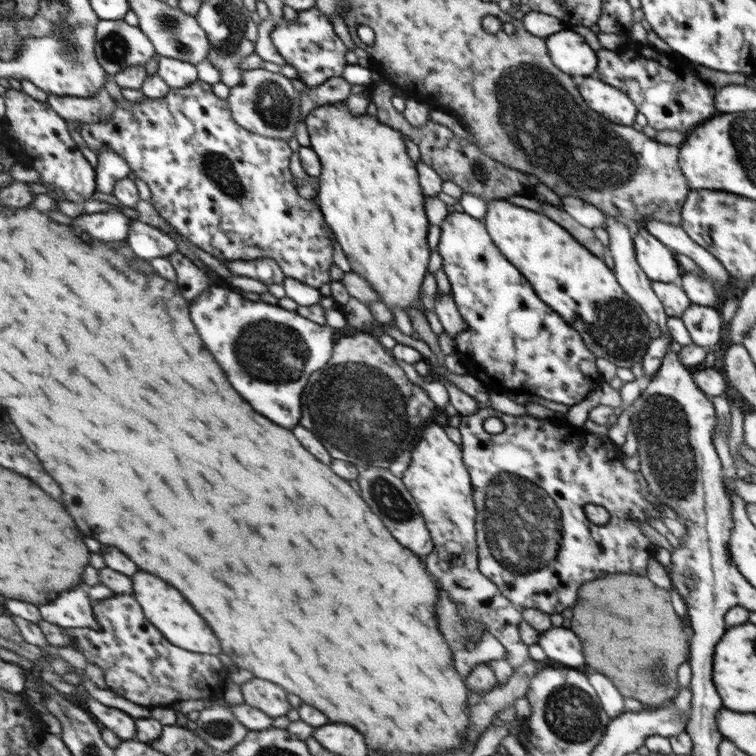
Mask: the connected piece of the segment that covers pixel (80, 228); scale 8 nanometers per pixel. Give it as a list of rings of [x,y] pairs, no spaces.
[[[122,210],[85,214],[76,217],[71,228],[76,234],[88,233],[93,239],[106,242],[126,241],[130,237],[134,218],[128,217]]]

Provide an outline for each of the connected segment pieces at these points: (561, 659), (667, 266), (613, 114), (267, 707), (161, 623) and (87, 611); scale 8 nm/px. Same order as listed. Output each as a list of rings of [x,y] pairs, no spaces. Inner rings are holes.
[[[552,628],[540,633],[539,644],[549,659],[561,666],[582,666],[584,656],[582,656],[582,644],[578,636],[568,630],[568,628]]]
[[[639,228],[633,242],[636,244],[637,261],[652,281],[666,284],[680,281],[684,271],[676,259],[675,252],[644,228]]]
[[[595,76],[585,77],[580,87],[581,98],[599,115],[610,122],[621,123],[622,126],[630,126],[634,122],[637,105],[624,91],[609,86]]]
[[[258,677],[240,686],[245,704],[261,710],[272,719],[287,714],[290,704],[286,700],[286,692],[280,686]]]
[[[138,572],[133,576],[135,595],[141,602],[144,610],[155,627],[174,646],[182,647],[184,650],[198,651],[198,653],[208,653],[211,655],[220,654],[220,644],[212,630],[206,626],[202,616],[196,614],[196,610],[182,598],[182,594],[168,586],[164,580],[152,576],[150,572]]]
[[[78,586],[60,594],[52,604],[39,605],[42,616],[48,622],[57,624],[64,629],[98,627],[95,614],[95,601],[88,588]]]

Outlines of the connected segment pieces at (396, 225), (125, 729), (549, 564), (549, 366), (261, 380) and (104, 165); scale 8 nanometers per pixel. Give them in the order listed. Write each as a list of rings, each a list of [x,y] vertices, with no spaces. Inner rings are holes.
[[[344,102],[341,105],[316,107],[303,119],[310,134],[310,147],[322,162],[322,170],[317,178],[320,182],[318,202],[326,224],[333,230],[337,242],[352,265],[352,271],[370,283],[390,310],[393,307],[403,310],[412,307],[425,314],[424,306],[419,309],[418,301],[422,303],[420,280],[424,282],[430,258],[426,244],[428,220],[424,214],[424,194],[418,184],[416,166],[406,154],[402,132],[380,122],[377,117],[352,115]]]
[[[96,698],[86,700],[89,710],[96,716],[103,726],[115,732],[123,741],[134,740],[139,733],[137,720],[118,708],[110,708]]]
[[[488,407],[462,416],[457,430],[461,432],[462,459],[470,472],[473,500],[478,512],[476,540],[480,573],[522,609],[533,608],[549,615],[560,614],[578,602],[580,586],[598,578],[602,572],[646,576],[654,548],[640,524],[648,523],[650,518],[661,521],[670,518],[686,524],[682,515],[668,505],[661,505],[657,496],[651,494],[646,478],[640,471],[630,472],[624,466],[625,455],[607,435],[592,434],[586,428],[576,428],[570,422],[558,426],[552,419],[539,419],[528,414],[513,416]],[[489,415],[497,416],[504,422],[503,432],[489,435],[484,430],[484,420]],[[586,504],[606,508],[610,514],[609,521],[604,525],[592,523],[584,513]]]
[[[454,211],[448,213],[440,229],[442,235],[437,250],[442,256],[442,270],[450,282],[449,292],[468,325],[454,338],[455,346],[481,381],[488,387],[523,391],[570,407],[582,402],[594,386],[602,384],[602,376],[596,368],[596,355],[585,345],[581,334],[534,294],[526,278],[498,252],[482,219]]]
[[[216,285],[206,289],[206,292],[190,302],[192,303],[190,314],[194,314],[194,326],[198,326],[202,342],[206,342],[210,354],[214,354],[218,362],[222,362],[222,370],[230,374],[230,382],[238,386],[238,394],[242,394],[242,398],[246,398],[246,402],[250,402],[254,410],[266,414],[266,418],[278,422],[278,426],[286,426],[288,430],[292,430],[298,422],[301,422],[304,404],[300,400],[304,396],[310,375],[325,368],[332,360],[332,346],[335,346],[334,330],[327,324],[315,323],[301,314],[288,312],[280,308],[280,305],[251,301],[237,290]]]
[[[104,146],[98,155],[99,166],[98,172],[98,191],[104,194],[112,194],[116,192],[116,184],[120,180],[128,178],[132,174],[132,166],[130,162],[118,154],[116,150]]]

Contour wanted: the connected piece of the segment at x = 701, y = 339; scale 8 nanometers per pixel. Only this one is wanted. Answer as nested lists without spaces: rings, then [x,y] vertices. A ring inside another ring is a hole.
[[[690,304],[681,319],[694,344],[712,349],[722,340],[722,318],[716,312],[716,307]]]

